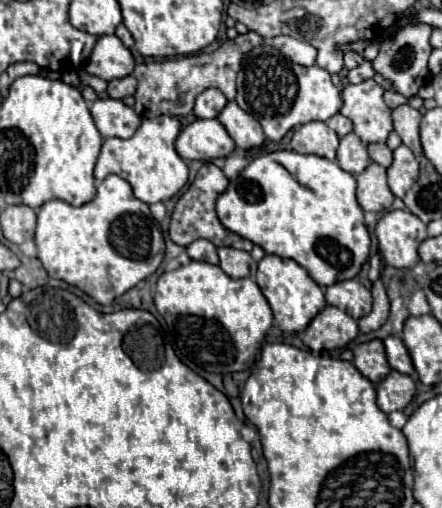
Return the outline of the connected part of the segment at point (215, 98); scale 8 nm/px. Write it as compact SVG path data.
M206 89L204 93L200 93L196 97L194 115L202 117L202 119L214 119L220 115L220 111L224 109L226 103L228 103L228 99L218 89Z

